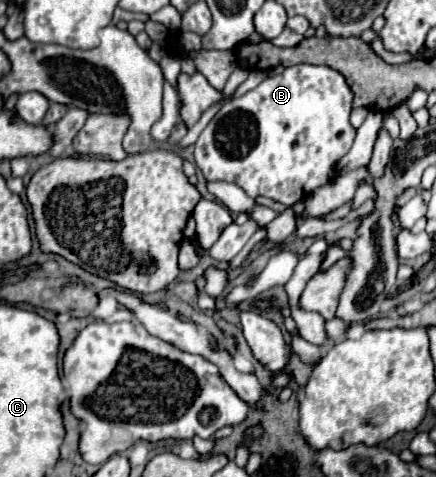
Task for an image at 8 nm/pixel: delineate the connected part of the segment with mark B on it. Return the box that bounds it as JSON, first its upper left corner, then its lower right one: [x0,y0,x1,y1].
[194,63,356,205]

